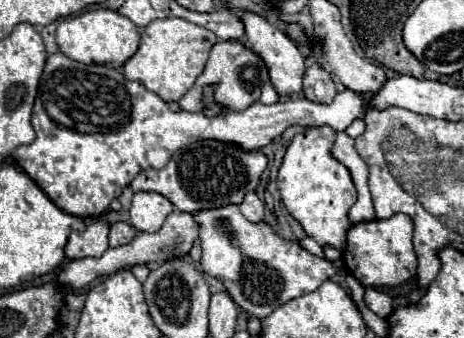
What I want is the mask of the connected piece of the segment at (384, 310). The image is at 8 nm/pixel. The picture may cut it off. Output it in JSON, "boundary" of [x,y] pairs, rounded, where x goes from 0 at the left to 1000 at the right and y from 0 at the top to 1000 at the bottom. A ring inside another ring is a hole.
{"boundary":[[[791,849],[787,855],[787,902],[817,938],[834,944],[843,926],[847,926],[847,896],[843,896],[843,879],[804,855],[804,849]]]}

